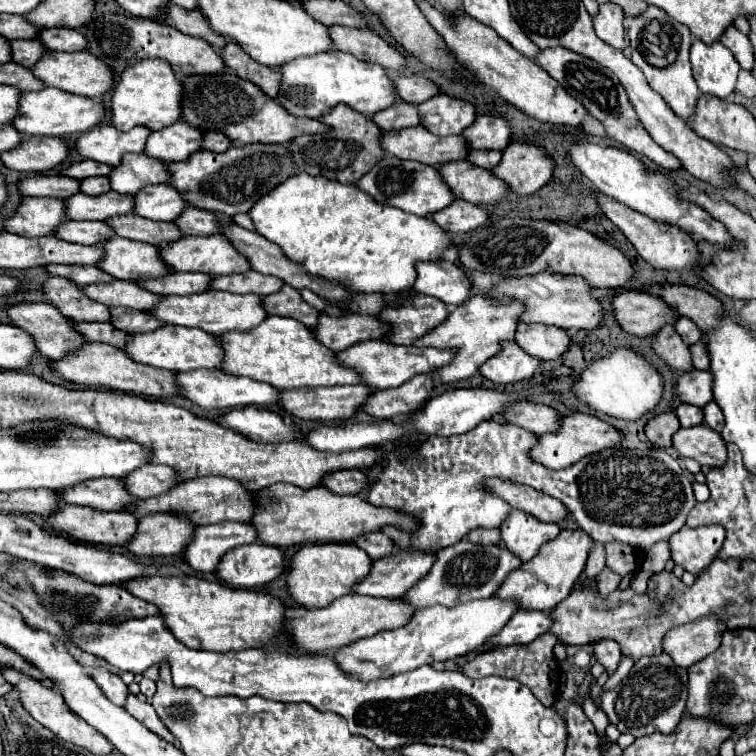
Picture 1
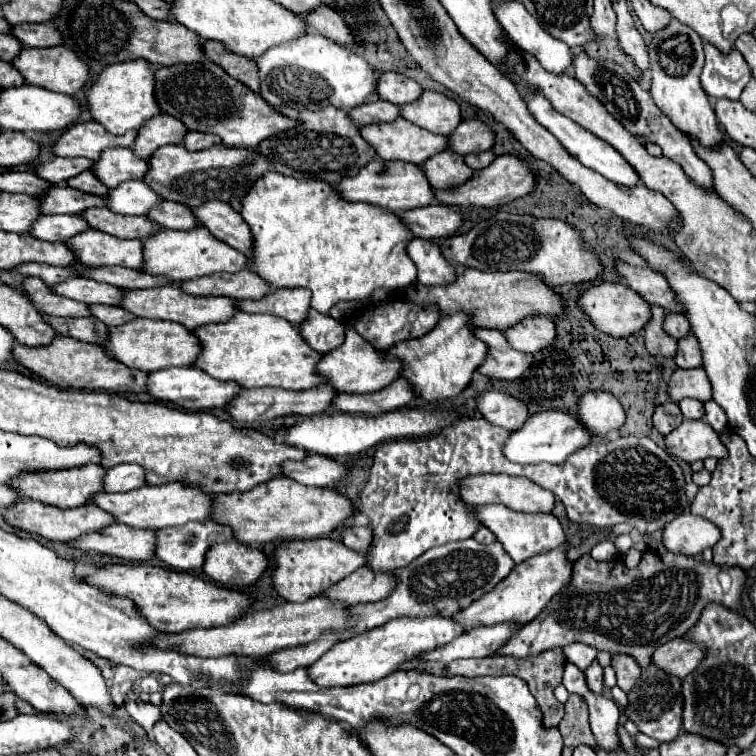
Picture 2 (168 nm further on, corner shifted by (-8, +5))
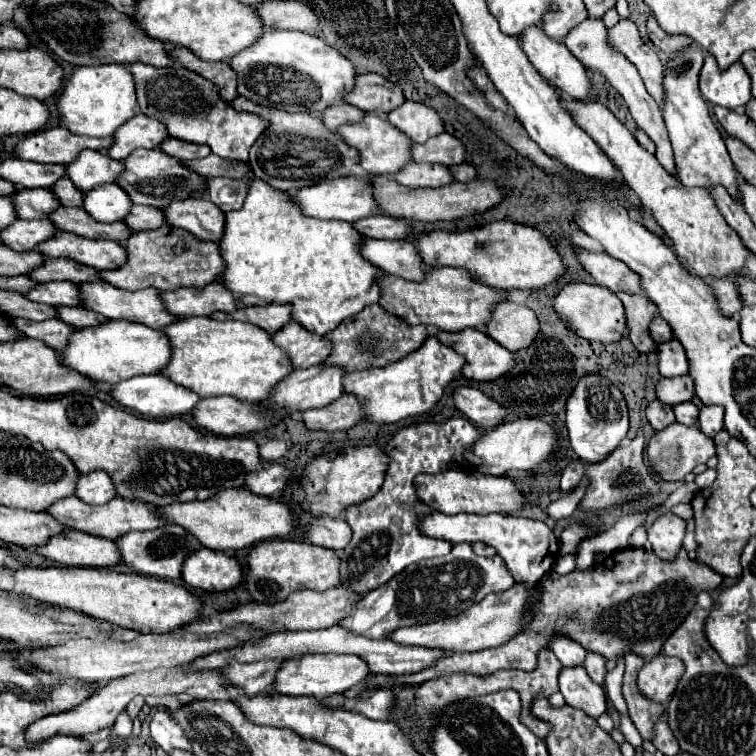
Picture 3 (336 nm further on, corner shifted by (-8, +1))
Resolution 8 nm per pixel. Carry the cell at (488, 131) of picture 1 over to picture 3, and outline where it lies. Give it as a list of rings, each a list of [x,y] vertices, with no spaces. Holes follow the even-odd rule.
[[[447,132],[433,136],[425,144],[411,146],[411,160],[413,162],[431,162],[431,164],[453,166],[453,164],[461,164],[463,156],[465,156],[463,144]]]

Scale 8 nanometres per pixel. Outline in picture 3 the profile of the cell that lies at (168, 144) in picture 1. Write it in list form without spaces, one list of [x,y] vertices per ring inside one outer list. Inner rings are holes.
[[[137,114],[133,116],[133,120],[127,120],[123,128],[117,128],[117,132],[113,134],[113,144],[105,154],[113,160],[125,160],[125,156],[129,156],[137,148],[157,148],[163,138],[167,138],[167,130],[161,122],[145,114]]]

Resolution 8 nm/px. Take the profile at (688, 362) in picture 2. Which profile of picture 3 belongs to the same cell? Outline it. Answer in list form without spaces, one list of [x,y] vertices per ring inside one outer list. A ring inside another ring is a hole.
[[[667,340],[657,344],[659,354],[659,374],[661,376],[681,376],[687,374],[689,362],[685,356],[685,350],[679,340]]]

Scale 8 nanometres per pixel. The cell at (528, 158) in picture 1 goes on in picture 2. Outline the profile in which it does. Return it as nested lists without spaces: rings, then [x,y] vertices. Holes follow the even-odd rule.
[[[503,154],[497,156],[487,168],[477,170],[473,174],[473,178],[469,182],[465,182],[459,188],[453,190],[435,190],[437,202],[441,204],[449,204],[449,206],[501,206],[501,204],[509,204],[519,196],[525,196],[529,192],[533,192],[537,186],[537,176],[527,168],[527,164],[513,154]]]

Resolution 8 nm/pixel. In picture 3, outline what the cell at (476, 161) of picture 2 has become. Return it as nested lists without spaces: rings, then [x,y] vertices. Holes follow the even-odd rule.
[[[457,164],[449,168],[455,182],[471,182],[475,178],[475,168],[471,164]]]

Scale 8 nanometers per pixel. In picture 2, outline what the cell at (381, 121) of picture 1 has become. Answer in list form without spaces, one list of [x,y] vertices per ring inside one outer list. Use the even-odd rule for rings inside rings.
[[[371,100],[367,104],[361,104],[357,108],[353,108],[349,112],[349,116],[359,124],[359,126],[367,126],[367,124],[381,124],[381,122],[393,122],[397,120],[399,114],[399,106],[397,104],[389,104],[385,100]]]

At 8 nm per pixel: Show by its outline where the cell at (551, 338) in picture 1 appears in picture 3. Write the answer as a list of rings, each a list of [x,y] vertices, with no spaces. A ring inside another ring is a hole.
[[[501,302],[493,308],[493,316],[485,326],[487,334],[503,348],[515,352],[527,348],[539,332],[539,322],[533,310],[515,302]]]

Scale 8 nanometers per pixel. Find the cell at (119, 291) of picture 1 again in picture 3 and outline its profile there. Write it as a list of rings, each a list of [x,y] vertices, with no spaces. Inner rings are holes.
[[[45,282],[37,284],[31,292],[25,294],[33,302],[43,302],[49,306],[79,306],[81,294],[73,282]]]

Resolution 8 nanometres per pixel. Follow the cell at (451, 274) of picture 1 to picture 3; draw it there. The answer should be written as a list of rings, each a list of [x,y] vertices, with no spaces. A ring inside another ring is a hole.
[[[365,238],[361,248],[361,256],[385,270],[389,274],[401,276],[405,280],[423,280],[425,270],[423,262],[409,240],[369,240]]]

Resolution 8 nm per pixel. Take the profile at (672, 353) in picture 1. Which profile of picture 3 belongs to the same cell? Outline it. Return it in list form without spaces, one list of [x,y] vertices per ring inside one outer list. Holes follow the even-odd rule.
[[[619,292],[617,298],[623,302],[627,332],[629,332],[629,340],[633,342],[633,346],[643,354],[655,350],[655,342],[649,338],[647,328],[653,316],[657,316],[657,306],[653,306],[645,294]]]

